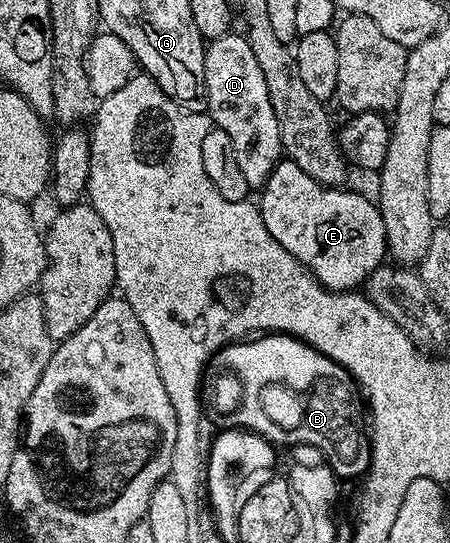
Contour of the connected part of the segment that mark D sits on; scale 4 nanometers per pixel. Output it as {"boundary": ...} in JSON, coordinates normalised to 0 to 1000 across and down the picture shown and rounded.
{"boundary":[[[511,57],[493,68],[476,68],[456,87],[456,192],[471,228],[480,236],[504,241],[513,263],[522,269],[522,293],[531,309],[549,328],[558,344],[596,343],[598,324],[611,308],[629,295],[624,271],[624,236],[611,212],[611,197],[602,197],[598,157],[584,147],[584,131],[567,99],[558,96],[558,79],[527,57]]]}

